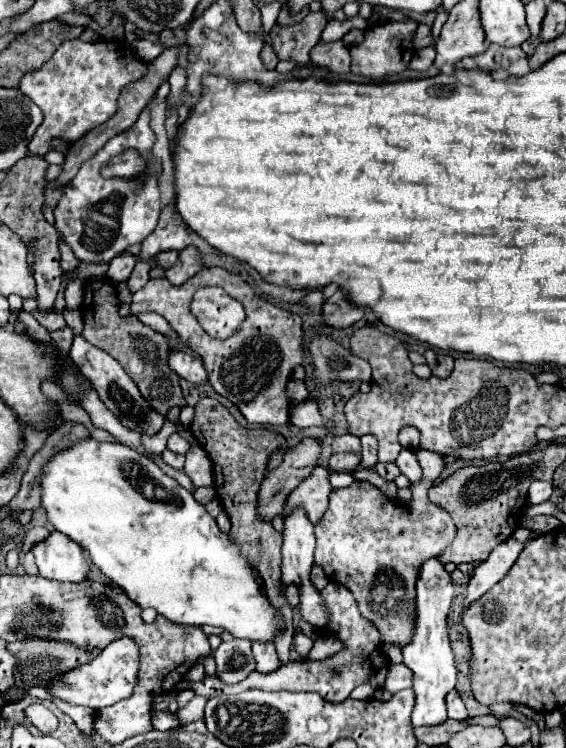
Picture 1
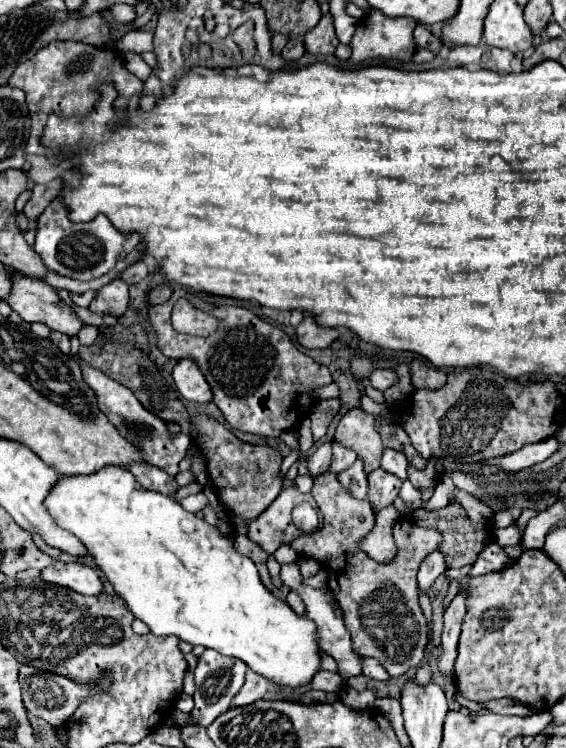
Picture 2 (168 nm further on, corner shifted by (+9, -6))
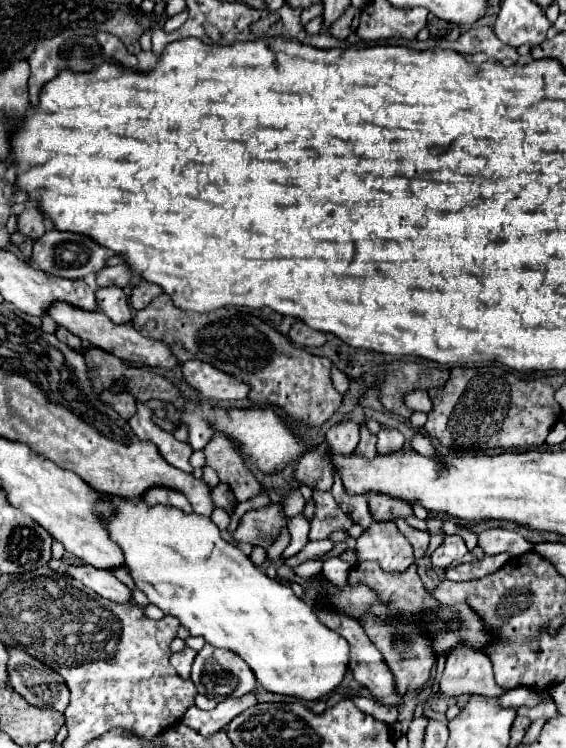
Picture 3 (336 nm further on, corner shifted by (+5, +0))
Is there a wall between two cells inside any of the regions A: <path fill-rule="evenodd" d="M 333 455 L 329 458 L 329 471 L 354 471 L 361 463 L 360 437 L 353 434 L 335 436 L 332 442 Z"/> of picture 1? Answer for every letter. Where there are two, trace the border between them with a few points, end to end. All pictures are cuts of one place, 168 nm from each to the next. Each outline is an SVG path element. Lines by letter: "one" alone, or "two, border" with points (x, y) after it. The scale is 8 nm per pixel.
A: two, border (360, 453), (344, 451), (333, 454)

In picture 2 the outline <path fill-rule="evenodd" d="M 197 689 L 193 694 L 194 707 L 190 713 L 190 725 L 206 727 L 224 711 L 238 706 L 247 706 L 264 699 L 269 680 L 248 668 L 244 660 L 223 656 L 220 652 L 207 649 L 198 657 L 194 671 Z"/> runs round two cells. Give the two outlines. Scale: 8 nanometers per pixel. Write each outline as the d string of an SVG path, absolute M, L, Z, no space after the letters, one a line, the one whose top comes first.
M207 649L198 657L197 667L194 671L195 684L197 689L193 694L194 707L190 713L190 725L206 727L220 716L224 711L230 709L233 698L242 688L247 664L239 658L223 656L220 652Z
M247 667L243 686L233 698L230 708L247 706L247 704L253 704L253 702L264 699L269 684L269 680L265 676L256 674Z

